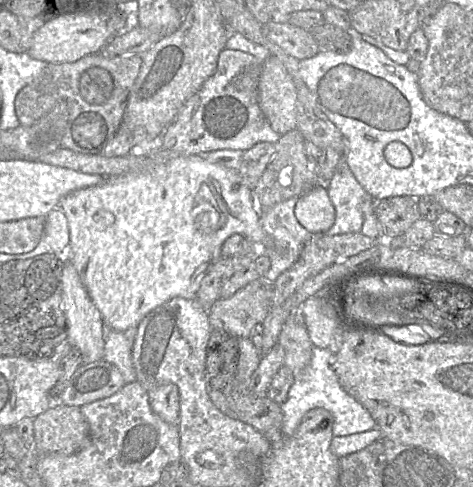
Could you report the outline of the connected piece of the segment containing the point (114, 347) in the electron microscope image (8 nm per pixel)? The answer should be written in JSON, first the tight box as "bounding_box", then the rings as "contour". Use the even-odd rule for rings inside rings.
{"bounding_box":[103,323,137,383],"contour":[[[104,323],[105,345],[103,359],[118,368],[125,383],[132,383],[137,380],[132,362],[132,348],[136,333],[137,328],[116,331]]]}

